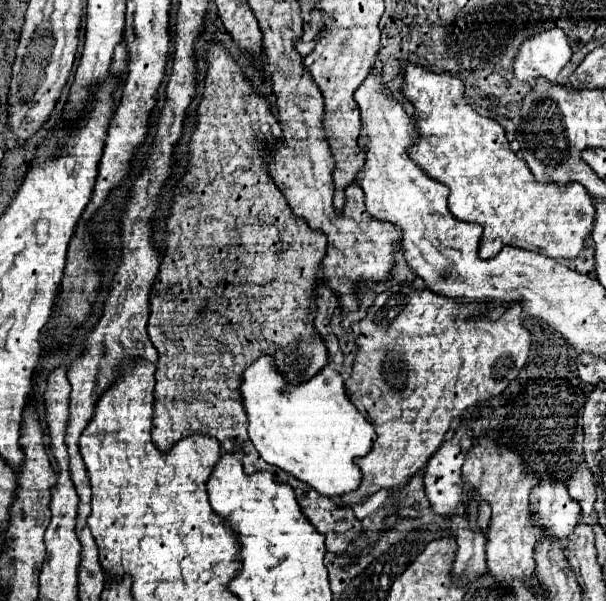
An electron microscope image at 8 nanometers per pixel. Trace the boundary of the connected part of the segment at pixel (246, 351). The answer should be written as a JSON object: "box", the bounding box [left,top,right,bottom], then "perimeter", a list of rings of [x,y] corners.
{"box":[147,40,363,554],"perimeter":[[[209,40],[205,58],[207,74],[189,140],[189,166],[173,190],[169,216],[165,220],[167,248],[163,250],[159,274],[149,294],[151,316],[147,332],[159,352],[153,442],[159,448],[169,450],[177,440],[195,432],[215,436],[225,452],[231,452],[237,442],[245,452],[245,472],[253,474],[257,470],[267,470],[273,472],[279,482],[289,482],[303,514],[311,520],[317,532],[327,536],[327,550],[341,554],[347,552],[347,544],[363,530],[353,508],[339,506],[333,498],[317,494],[299,478],[265,464],[249,440],[247,416],[241,408],[241,396],[237,396],[241,372],[261,354],[273,354],[277,358],[277,368],[281,368],[291,384],[301,384],[301,380],[315,376],[327,364],[325,342],[309,322],[327,236],[321,230],[311,230],[303,218],[293,214],[285,196],[267,172],[259,140],[277,142],[277,138],[281,138],[281,128],[265,96],[255,90],[251,80],[241,72],[237,60],[233,60],[221,42]]]}

